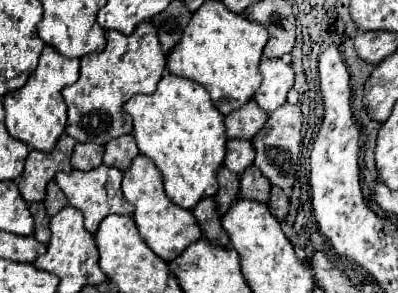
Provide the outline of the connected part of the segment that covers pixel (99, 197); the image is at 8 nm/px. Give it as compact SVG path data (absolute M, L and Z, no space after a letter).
M103 164L99 168L89 170L89 172L71 170L71 172L57 172L55 174L55 182L59 184L63 194L67 196L69 204L83 212L85 228L91 234L95 234L95 230L99 228L99 222L105 216L109 216L109 214L131 214L133 212L133 206L121 194L121 178L123 178L121 170L109 168L109 166L103 166Z

